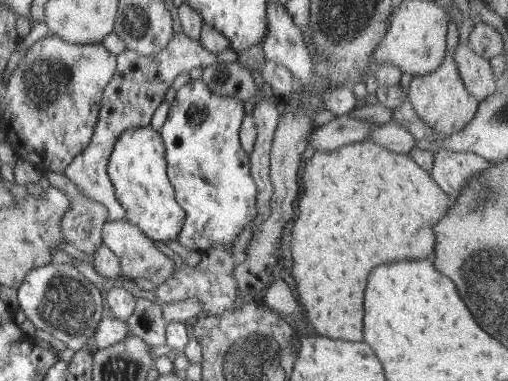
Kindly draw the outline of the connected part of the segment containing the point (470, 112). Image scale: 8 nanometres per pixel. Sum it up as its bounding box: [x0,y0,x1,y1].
[406,21,478,137]

